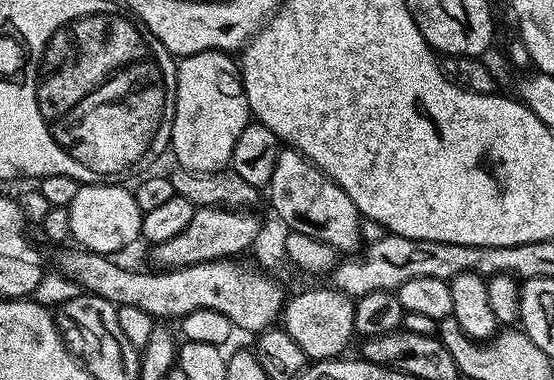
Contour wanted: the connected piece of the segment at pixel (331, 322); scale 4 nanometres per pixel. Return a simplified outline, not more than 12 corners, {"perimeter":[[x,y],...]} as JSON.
{"perimeter":[[342,290],[290,294],[284,330],[310,360],[340,356],[355,336]]}

